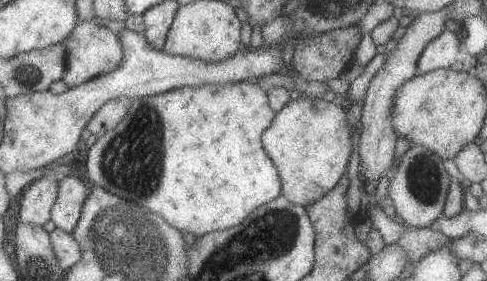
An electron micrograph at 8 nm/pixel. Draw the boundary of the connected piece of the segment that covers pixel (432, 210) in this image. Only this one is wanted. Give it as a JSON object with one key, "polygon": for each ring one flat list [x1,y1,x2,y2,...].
{"polygon":[[411,146,402,158,399,158,396,175,389,184,389,196,395,211,410,227,430,227,443,214,452,177,444,167,444,161,423,146]]}

